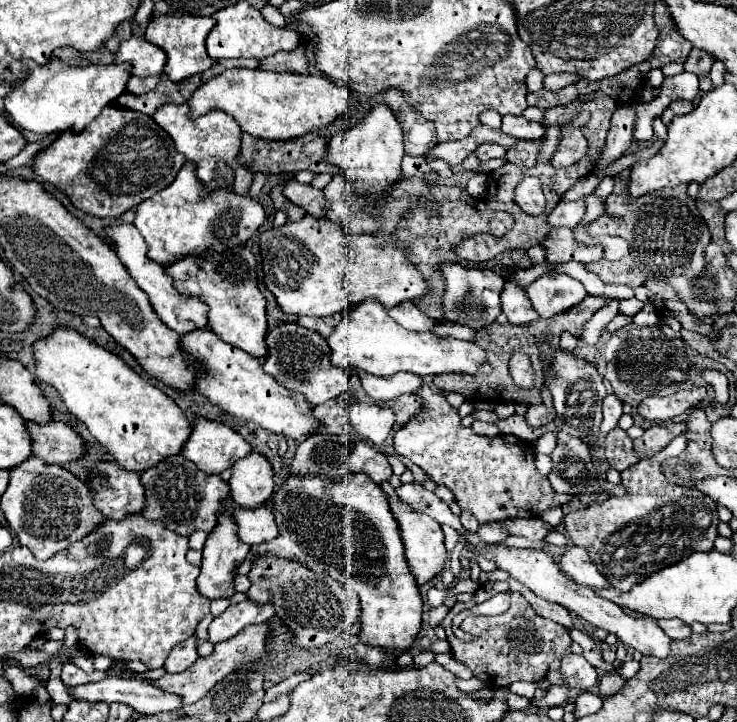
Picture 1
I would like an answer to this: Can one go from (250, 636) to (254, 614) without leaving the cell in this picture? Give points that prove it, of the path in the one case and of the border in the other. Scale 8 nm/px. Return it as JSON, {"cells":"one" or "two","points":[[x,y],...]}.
{"cells":"two","points":[[214,646],[217,643],[222,643],[236,637],[249,625],[268,623]]}

